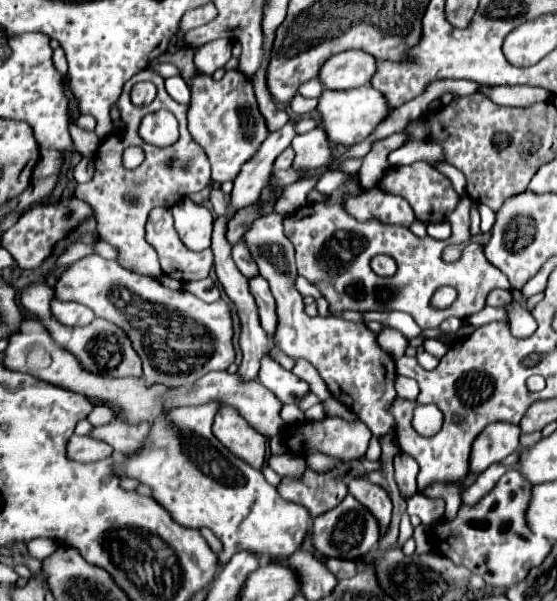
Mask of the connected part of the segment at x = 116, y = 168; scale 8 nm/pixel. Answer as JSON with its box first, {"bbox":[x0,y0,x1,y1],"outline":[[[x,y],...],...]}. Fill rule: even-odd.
{"bbox":[75,70,211,276],"outline":[[[153,70],[139,72],[135,78],[131,78],[123,86],[123,92],[119,96],[119,108],[121,108],[121,120],[123,120],[125,128],[119,134],[107,136],[99,144],[99,148],[95,152],[95,160],[93,160],[93,164],[95,164],[93,180],[87,184],[79,184],[75,188],[75,196],[91,206],[93,218],[97,220],[97,232],[99,232],[101,240],[119,248],[119,258],[117,258],[119,264],[137,272],[137,274],[151,276],[151,246],[145,242],[147,214],[157,206],[169,206],[171,208],[183,196],[189,196],[193,192],[203,190],[205,186],[209,186],[211,168],[209,168],[209,160],[207,160],[205,152],[191,138],[191,134],[187,130],[187,106],[175,102],[165,92],[163,78],[157,72],[153,72]],[[141,80],[149,80],[157,86],[157,98],[149,106],[135,108],[129,100],[129,90],[133,88],[133,84],[137,84]],[[159,108],[173,112],[175,118],[179,120],[181,138],[173,146],[157,147],[137,140],[137,124],[141,122],[141,116],[155,112]],[[127,146],[139,146],[145,152],[145,160],[135,170],[127,170],[123,166],[123,150]],[[185,164],[189,164],[187,170],[183,170]]]}

